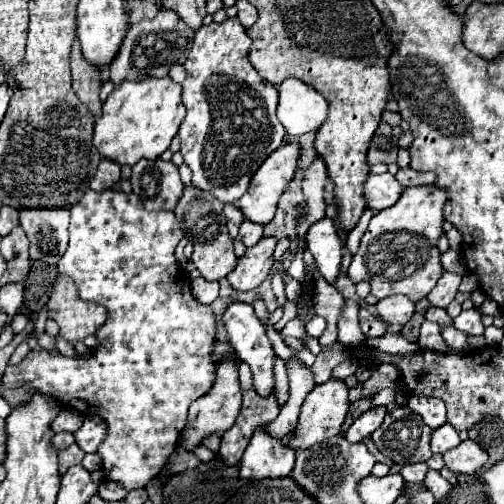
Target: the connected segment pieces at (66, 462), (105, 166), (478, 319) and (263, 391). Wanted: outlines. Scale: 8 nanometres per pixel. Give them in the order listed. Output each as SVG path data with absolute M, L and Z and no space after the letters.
M58 454L58 468L60 468L60 476L64 476L64 472L70 468L70 466L76 466L80 464L84 458L84 454Z
M102 158L102 162L98 164L98 170L96 170L96 176L92 178L90 188L96 190L96 192L108 190L108 188L112 188L118 180L120 180L120 164L110 162L108 158Z
M472 308L472 310L462 310L456 318L454 318L454 326L458 330L462 330L464 334L482 334L484 332L484 324L482 324L482 314Z
M232 302L228 304L228 308L222 314L222 324L226 328L228 340L234 346L238 358L242 362L246 362L252 368L254 374L254 388L260 396L268 396L274 390L274 370L272 370L272 360L274 360L274 350L272 344L264 332L264 326L260 324L258 316L254 314L254 308L246 302Z

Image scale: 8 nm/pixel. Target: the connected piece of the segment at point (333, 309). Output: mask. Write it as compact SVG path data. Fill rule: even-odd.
M309 250L303 254L304 264L309 267L314 274L314 312L322 318L326 318L328 326L324 330L324 334L318 338L318 342L322 346L330 346L336 342L336 330L338 330L338 318L342 314L342 308L346 304L344 296L324 280L324 276L320 274L319 268Z

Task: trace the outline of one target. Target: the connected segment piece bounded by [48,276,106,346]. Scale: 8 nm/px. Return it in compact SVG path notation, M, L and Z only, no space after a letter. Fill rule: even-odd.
M58 276L48 300L48 316L58 322L60 336L74 346L106 322L106 308L80 300L72 280Z

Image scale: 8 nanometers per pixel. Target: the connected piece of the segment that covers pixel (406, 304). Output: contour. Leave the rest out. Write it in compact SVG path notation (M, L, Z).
M402 294L378 300L376 310L386 324L406 324L414 314L414 302Z

